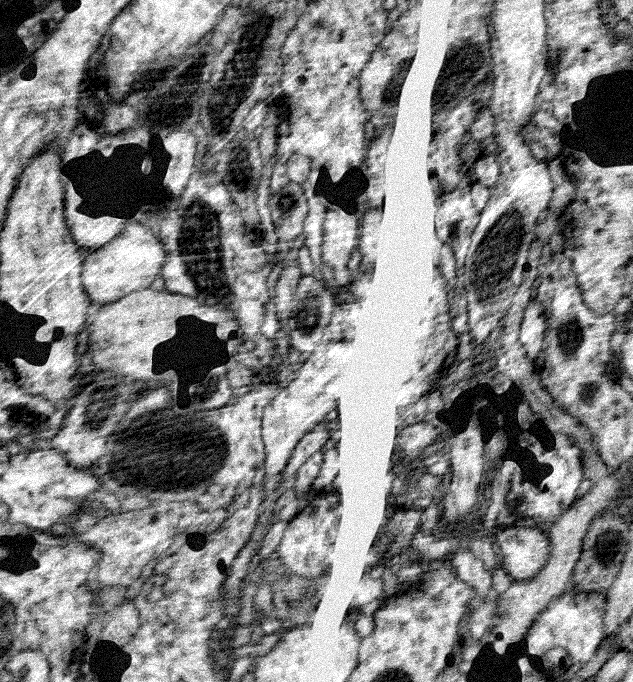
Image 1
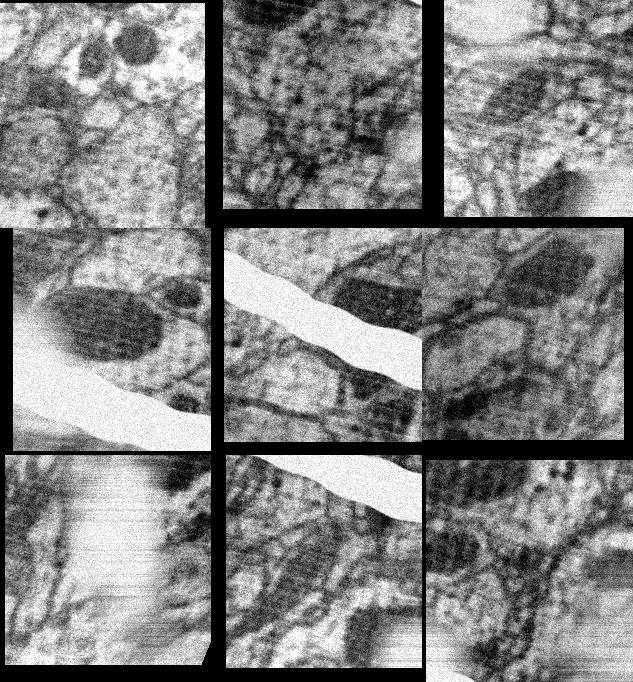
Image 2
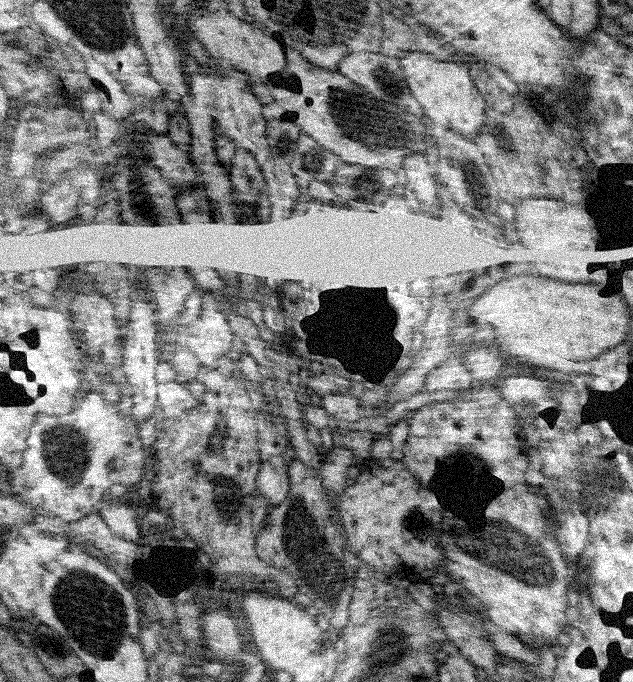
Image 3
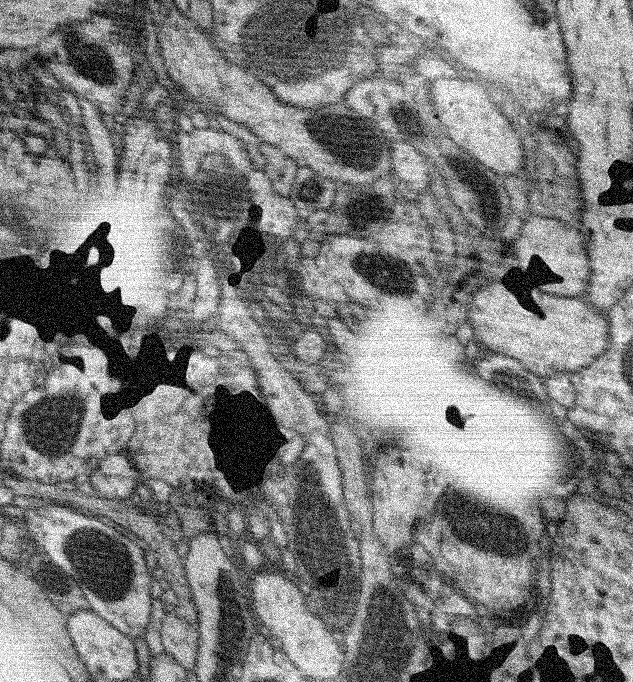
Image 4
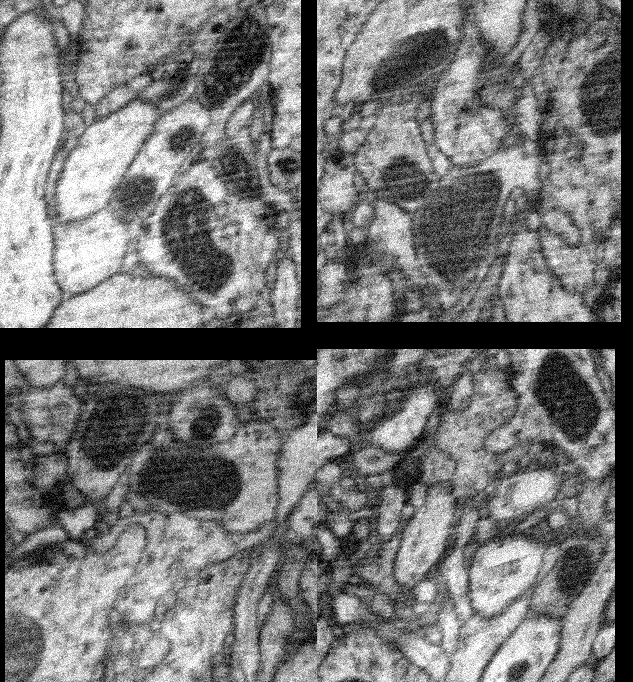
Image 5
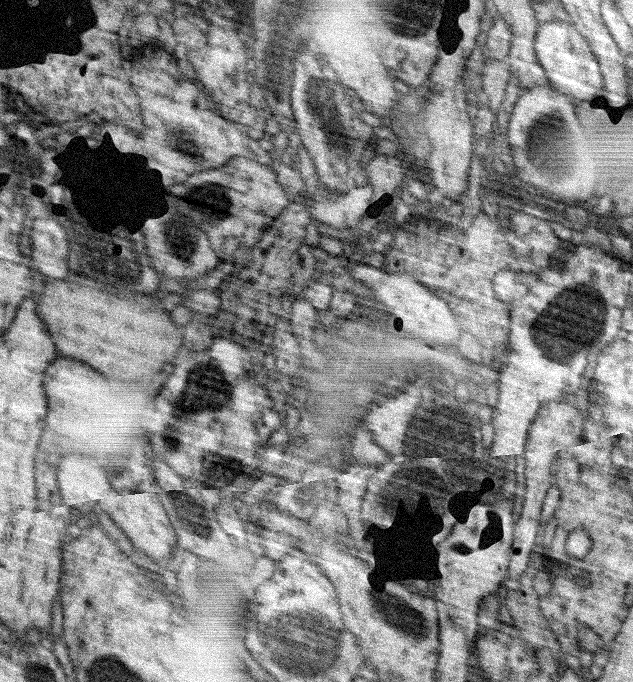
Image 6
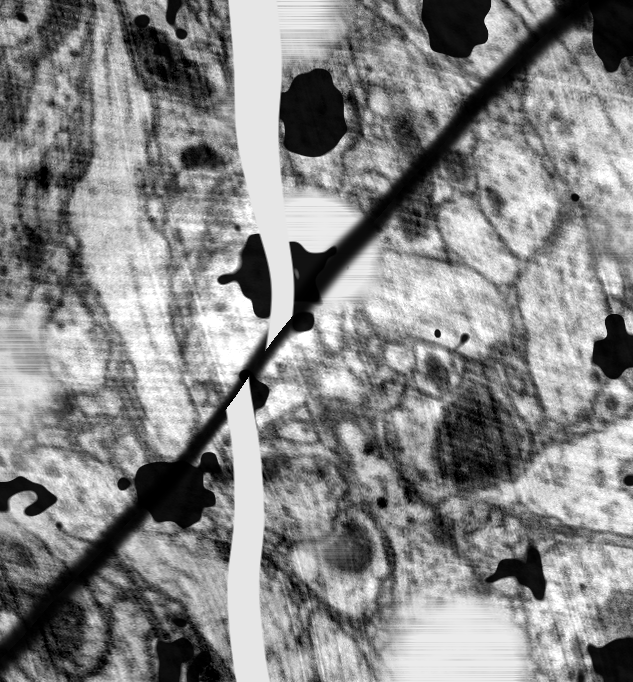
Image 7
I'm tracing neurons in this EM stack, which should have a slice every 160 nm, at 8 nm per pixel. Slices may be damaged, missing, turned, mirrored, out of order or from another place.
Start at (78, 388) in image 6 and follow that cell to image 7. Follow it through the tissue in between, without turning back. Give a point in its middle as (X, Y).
(474, 238)

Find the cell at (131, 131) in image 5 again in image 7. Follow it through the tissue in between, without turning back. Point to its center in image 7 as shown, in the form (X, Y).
(515, 193)

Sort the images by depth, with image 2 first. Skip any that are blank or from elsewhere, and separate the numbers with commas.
2, 3, 4, 6, 5, 1, 7

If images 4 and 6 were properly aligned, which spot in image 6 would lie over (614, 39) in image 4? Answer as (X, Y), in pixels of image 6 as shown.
(3, 581)

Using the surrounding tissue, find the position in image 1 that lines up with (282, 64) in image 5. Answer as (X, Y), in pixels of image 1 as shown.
(289, 78)

